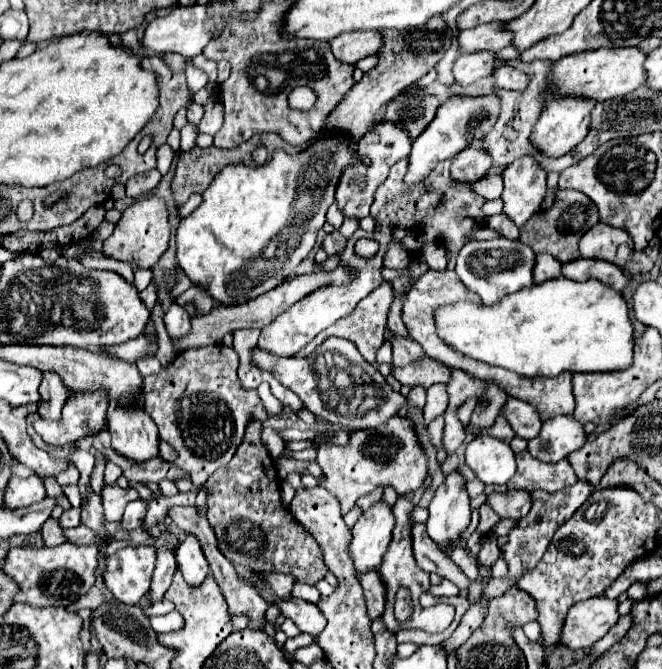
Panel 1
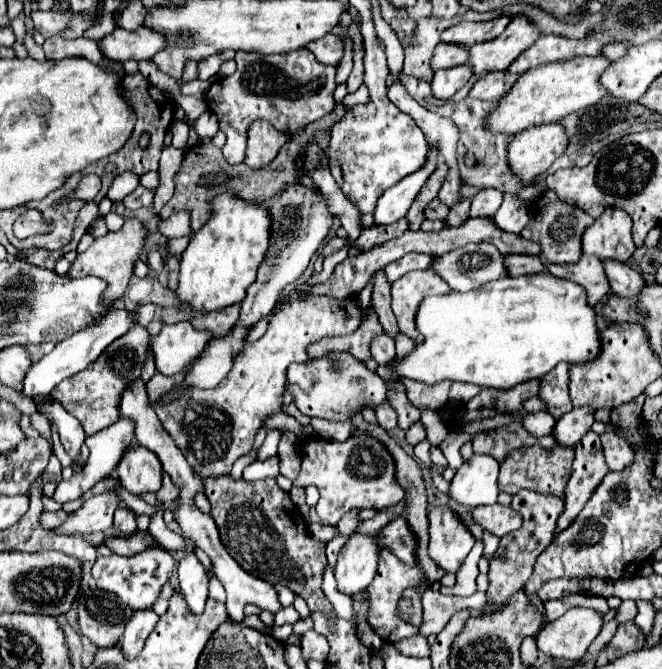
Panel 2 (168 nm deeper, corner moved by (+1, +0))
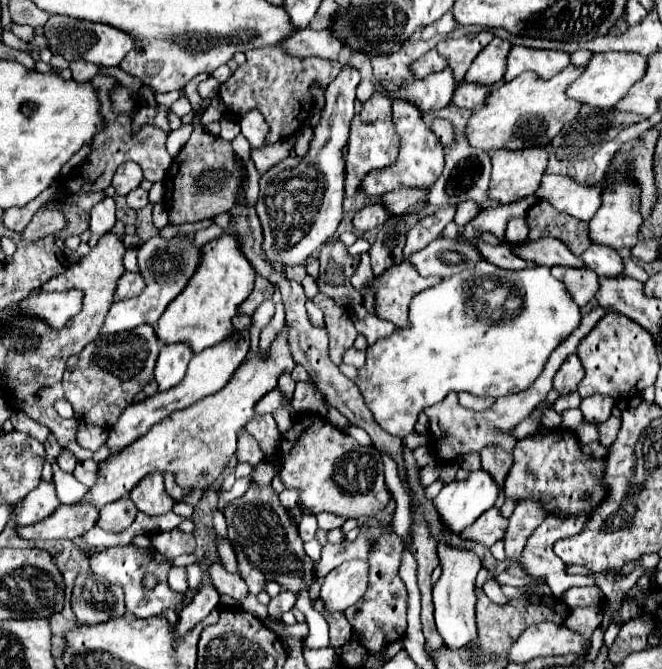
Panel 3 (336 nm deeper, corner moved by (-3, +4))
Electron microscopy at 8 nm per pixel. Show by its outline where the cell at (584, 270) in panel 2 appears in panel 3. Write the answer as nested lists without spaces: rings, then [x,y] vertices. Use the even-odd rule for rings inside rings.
[[[553,266],[551,274],[561,280],[567,290],[571,292],[573,300],[583,308],[591,302],[599,290],[599,276],[589,268],[567,268],[567,266]]]

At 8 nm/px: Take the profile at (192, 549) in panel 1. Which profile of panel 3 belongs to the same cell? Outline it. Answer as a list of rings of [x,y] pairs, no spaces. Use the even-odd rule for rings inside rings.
[[[201,584],[197,592],[193,594],[191,602],[183,606],[179,612],[179,624],[177,624],[177,636],[183,636],[189,628],[199,624],[203,618],[209,616],[209,612],[219,604],[219,594],[211,584]]]

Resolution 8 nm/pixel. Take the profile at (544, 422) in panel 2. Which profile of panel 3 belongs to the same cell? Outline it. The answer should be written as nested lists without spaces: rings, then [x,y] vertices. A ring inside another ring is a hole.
[[[565,410],[561,414],[561,428],[573,432],[581,424],[581,420],[583,420],[583,416],[581,416],[579,410]]]

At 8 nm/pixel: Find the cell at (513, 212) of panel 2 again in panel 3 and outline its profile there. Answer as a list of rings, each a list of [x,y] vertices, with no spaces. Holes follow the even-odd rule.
[[[511,218],[511,224],[507,224],[505,238],[513,244],[519,244],[527,240],[527,232],[529,232],[529,226],[525,218]]]

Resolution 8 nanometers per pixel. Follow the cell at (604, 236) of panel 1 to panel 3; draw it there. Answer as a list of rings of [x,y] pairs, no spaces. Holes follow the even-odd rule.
[[[609,184],[603,192],[603,204],[589,222],[589,236],[593,244],[609,246],[613,250],[633,248],[639,240],[639,226],[643,218],[639,214],[639,190],[633,184]]]

